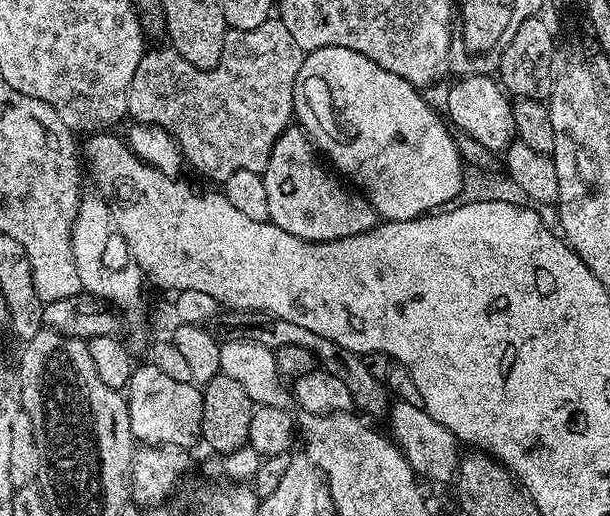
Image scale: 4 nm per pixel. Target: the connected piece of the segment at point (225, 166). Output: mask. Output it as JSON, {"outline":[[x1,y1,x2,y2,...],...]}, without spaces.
{"outline":[[270,19,266,23,262,23,262,27,254,27,250,31,229,29,227,35,224,36,222,59,212,69,199,69,186,63,186,59,182,59,182,55,178,55,176,50,171,47,165,47,165,49,149,48,138,63,138,67,134,67,134,79,130,79,130,87,126,91,128,117,141,125,156,125,158,128,166,130,179,143,180,152,183,153,185,162,189,166,193,165,202,176,209,177,212,181,223,183,236,171,252,171,263,174,266,163,270,159,270,151,274,147,278,135,282,135,282,131,286,131,293,124,294,83,298,79,298,71,302,67,305,56,305,50,300,49,298,43,294,43,290,31,286,31,286,27,279,19]]}

